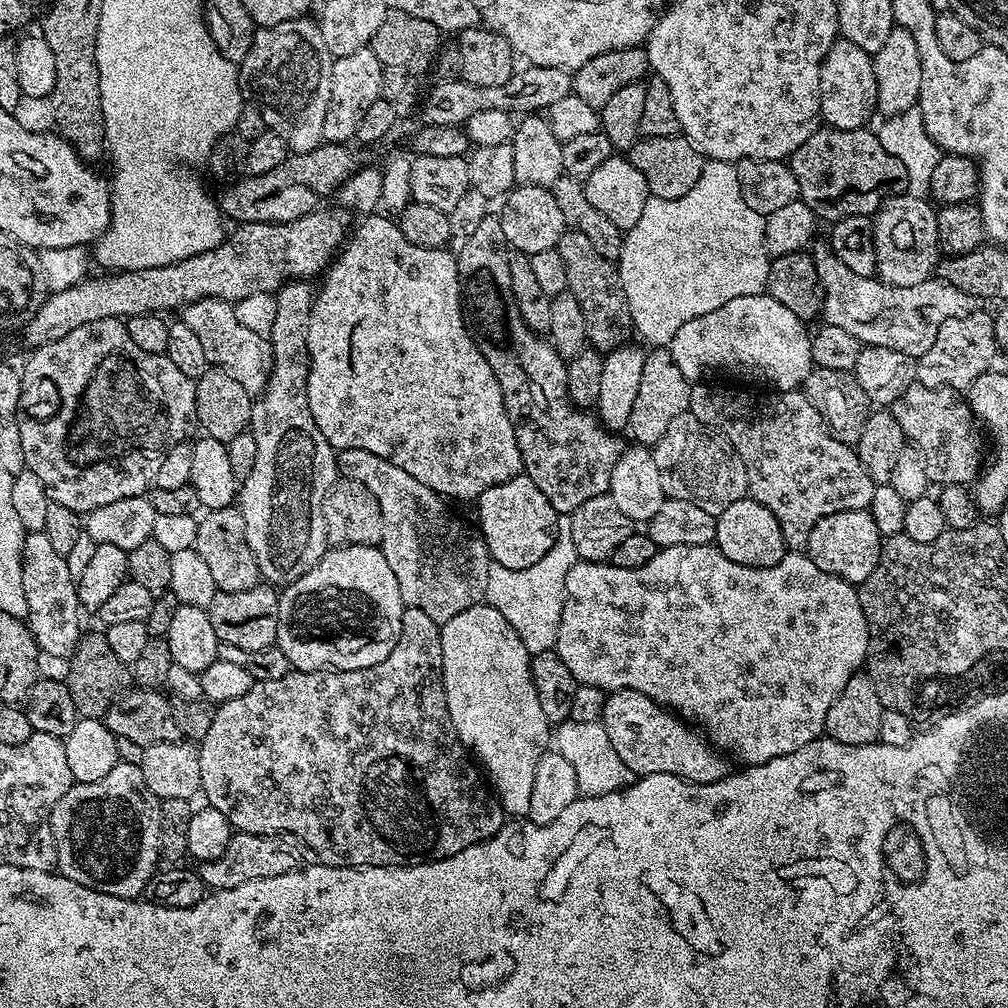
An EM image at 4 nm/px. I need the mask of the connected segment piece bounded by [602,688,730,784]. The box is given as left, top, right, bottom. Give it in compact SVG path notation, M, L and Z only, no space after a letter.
M623 688L617 692L608 693L602 723L606 735L614 745L614 751L617 752L618 758L622 758L622 762L626 762L626 766L630 766L633 777L674 774L683 776L686 780L692 780L695 784L705 784L706 782L718 782L723 776L729 775L730 767L728 768L727 764L729 761L713 748L695 727L685 723L677 713L665 710L650 698L646 698L646 694L638 694L638 690Z

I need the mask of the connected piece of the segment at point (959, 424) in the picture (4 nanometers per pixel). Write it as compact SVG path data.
M914 382L908 389L891 405L894 418L898 418L898 426L902 426L904 439L911 447L916 448L923 454L928 462L928 478L933 485L943 486L946 484L971 485L975 481L982 468L980 460L980 440L976 437L978 424L972 415L972 408L967 399L955 388L931 388L925 384Z

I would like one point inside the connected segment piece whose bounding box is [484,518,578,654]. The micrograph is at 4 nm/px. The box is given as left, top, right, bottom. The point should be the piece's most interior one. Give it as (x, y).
(532, 599)

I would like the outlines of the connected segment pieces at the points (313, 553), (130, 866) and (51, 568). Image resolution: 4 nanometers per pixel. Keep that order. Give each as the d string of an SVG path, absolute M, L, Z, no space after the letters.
M297 278L275 293L276 314L270 337L274 361L272 374L267 388L253 403L250 425L254 442L258 442L258 458L254 458L254 470L250 470L250 478L246 478L238 488L238 507L246 522L246 542L250 542L250 550L254 550L261 577L272 586L292 584L302 578L302 574L313 568L330 548L324 503L328 501L328 493L338 480L338 456L330 442L322 438L322 430L318 430L310 414L310 402L306 394L308 327L314 299L314 288L308 284L311 283Z
M121 762L114 766L114 770L110 770L110 774L106 774L106 778L98 778L98 782L73 783L72 788L66 790L62 798L58 798L50 814L52 837L58 854L56 868L60 875L102 894L127 900L143 897L146 882L150 882L162 860L160 802L150 786L146 786L146 778L142 778L142 770L138 764Z
M44 531L29 532L24 537L24 554L22 557L22 586L26 590L28 614L26 623L34 642L40 647L45 657L63 661L71 657L80 645L80 599L76 581L70 574L67 556L58 554L50 538Z

